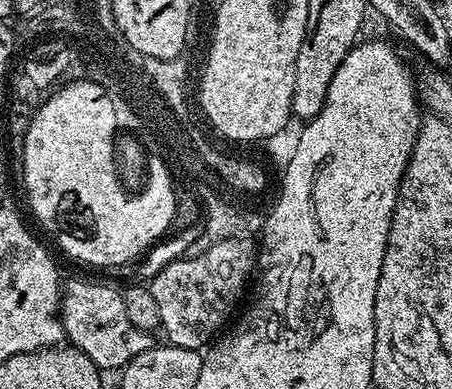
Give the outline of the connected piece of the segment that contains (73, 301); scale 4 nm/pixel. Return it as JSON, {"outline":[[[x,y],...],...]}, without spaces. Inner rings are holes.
{"outline":[[[74,279],[67,287],[65,284],[60,295],[60,318],[69,346],[80,349],[103,373],[117,372],[137,355],[156,345],[151,332],[136,329],[136,325],[128,321],[128,313],[124,313],[122,291],[106,283]]]}

